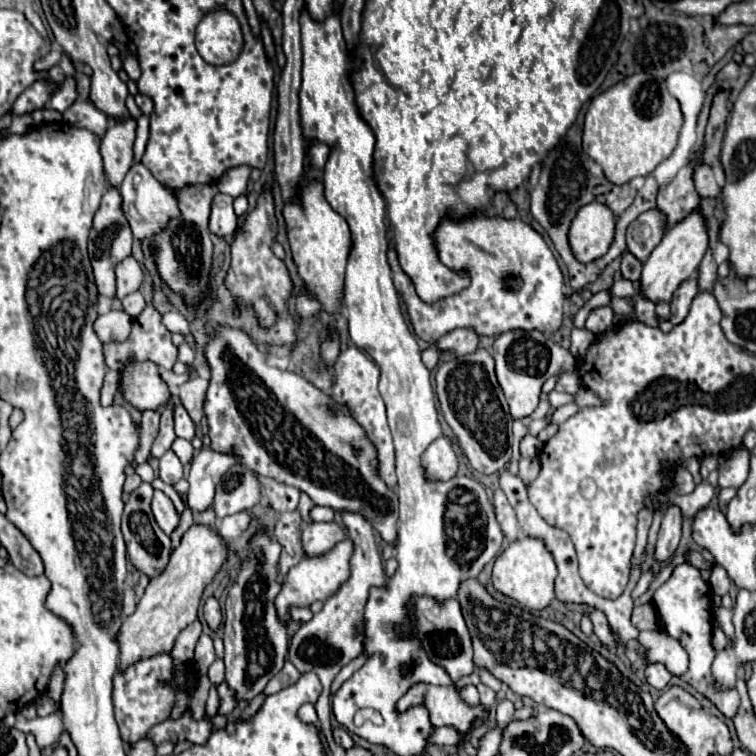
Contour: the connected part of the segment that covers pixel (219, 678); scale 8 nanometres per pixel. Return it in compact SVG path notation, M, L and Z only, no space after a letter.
M217 658L207 672L211 684L216 687L225 679L225 665L222 659Z

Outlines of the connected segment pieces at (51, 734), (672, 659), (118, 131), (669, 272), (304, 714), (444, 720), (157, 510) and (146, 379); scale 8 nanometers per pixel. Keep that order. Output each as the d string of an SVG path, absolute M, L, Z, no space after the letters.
M17 712L17 714L11 714L11 716L5 716L5 722L7 722L7 726L13 726L13 728L25 732L25 734L33 732L35 738L37 738L39 748L55 746L59 742L59 736L65 730L63 724L61 724L61 718L57 714L37 716L33 720L27 720Z
M653 630L653 632L641 632L639 642L643 644L647 652L647 662L661 662L673 675L680 676L687 672L687 654L685 648L667 632Z
M133 116L125 120L111 120L107 134L101 140L105 176L111 186L119 186L133 164L135 130L137 130L137 120Z
M697 206L679 224L671 224L667 228L663 240L657 244L657 248L651 252L651 256L645 260L643 274L641 274L643 294L653 302L659 302L659 300L671 302L671 296L677 290L677 286L697 272L697 266L699 266L699 262L707 250L707 244L709 244L707 222L705 222L701 208Z
M303 704L299 708L299 720L305 722L305 724L315 724L317 722L317 712L315 712L315 706L313 704Z
M417 684L413 686L399 702L397 710L407 710L415 704L425 704L431 714L431 724L433 726L455 726L457 732L469 732L473 728L475 718L481 722L487 716L485 706L471 708L467 706L461 698L455 686L427 686L427 684Z
M155 490L151 508L153 508L153 514L155 514L155 520L157 520L159 528L165 534L171 534L177 528L177 524L179 524L179 514L177 514L173 502L169 500L169 496L165 496L163 492Z
M153 362L127 364L121 370L121 390L137 410L157 410L169 400L169 390Z

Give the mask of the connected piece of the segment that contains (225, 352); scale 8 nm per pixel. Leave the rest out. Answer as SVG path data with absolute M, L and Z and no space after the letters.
M223 326L207 346L207 360L211 368L211 384L205 400L205 416L213 450L235 450L241 464L251 472L295 486L309 494L309 498L319 506L331 506L337 512L359 512L373 524L383 540L393 542L397 538L397 494L377 476L377 452L363 428L347 416L331 396L317 390L299 374L267 366L265 354L259 352L241 330Z

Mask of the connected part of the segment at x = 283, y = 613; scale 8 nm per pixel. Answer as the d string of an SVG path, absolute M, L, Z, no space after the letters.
M347 538L347 540L339 542L339 544L335 544L335 548L333 548L331 552L327 552L327 554L323 554L323 556L313 556L313 558L305 556L297 566L293 566L293 568L287 572L285 580L281 582L281 592L279 592L279 596L275 598L275 608L277 608L279 622L285 624L285 626L289 626L289 622L291 622L289 608L293 608L293 606L297 606L297 608L307 608L307 606L311 606L315 600L325 602L327 598L331 598L331 596L339 590L339 586L351 576L349 560L351 560L351 556L353 556L353 550L355 550L355 548L353 548L353 542Z

